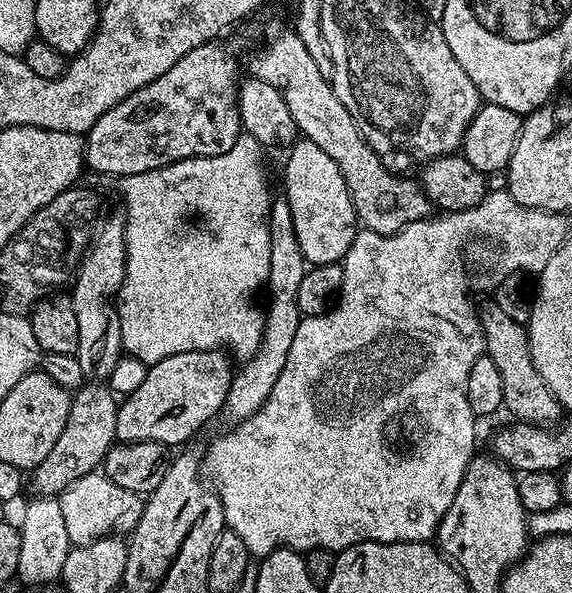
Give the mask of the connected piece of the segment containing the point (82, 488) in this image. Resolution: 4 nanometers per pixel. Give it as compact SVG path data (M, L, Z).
M100 471L87 474L67 490L63 490L59 497L63 510L63 523L67 526L67 538L70 545L90 544L100 536L132 533L133 527L141 518L143 500L138 493L123 490L123 486L115 486Z

